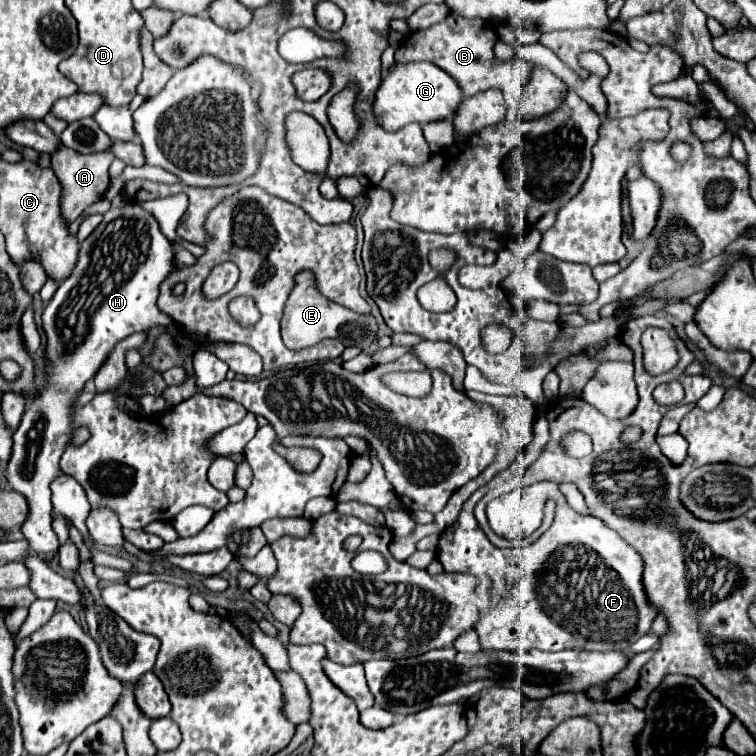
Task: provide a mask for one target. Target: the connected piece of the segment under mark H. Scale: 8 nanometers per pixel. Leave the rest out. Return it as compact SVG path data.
M137 203L123 209L109 209L99 227L81 243L79 261L71 277L59 285L51 303L43 311L43 329L47 333L49 385L23 413L21 425L13 435L13 451L3 475L13 491L25 495L29 515L21 533L29 549L45 563L59 553L59 541L51 527L51 481L59 473L59 459L71 431L71 403L83 385L97 373L117 341L153 325L173 325L171 317L157 309L161 281L173 269L173 245L161 233L153 215Z

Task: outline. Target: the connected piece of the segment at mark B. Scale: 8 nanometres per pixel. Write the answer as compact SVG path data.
M451 11L451 13L447 13L447 17L443 21L429 27L427 31L415 31L411 37L407 37L401 43L399 51L395 51L395 61L401 61L401 63L431 61L431 63L435 63L445 73L455 77L455 81L457 81L457 85L461 85L465 97L471 97L489 87L497 87L503 91L503 95L517 99L521 93L521 87L529 79L533 65L519 57L513 57L505 63L495 63L495 59L493 59L495 43L497 43L497 31L489 21L483 21L479 17L467 19L467 17L461 17L459 13Z

